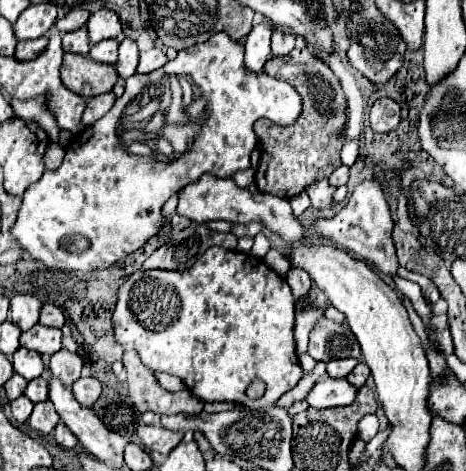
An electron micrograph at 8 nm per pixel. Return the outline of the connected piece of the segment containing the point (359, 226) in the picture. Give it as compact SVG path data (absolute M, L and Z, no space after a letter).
M363 181L361 185L357 185L351 199L347 201L347 205L337 215L331 217L331 219L315 219L313 229L315 229L317 235L331 239L331 241L343 245L345 249L357 253L365 261L373 263L387 277L397 275L399 261L397 261L397 249L395 249L393 237L391 237L393 219L391 219L385 189L381 187L381 183Z

